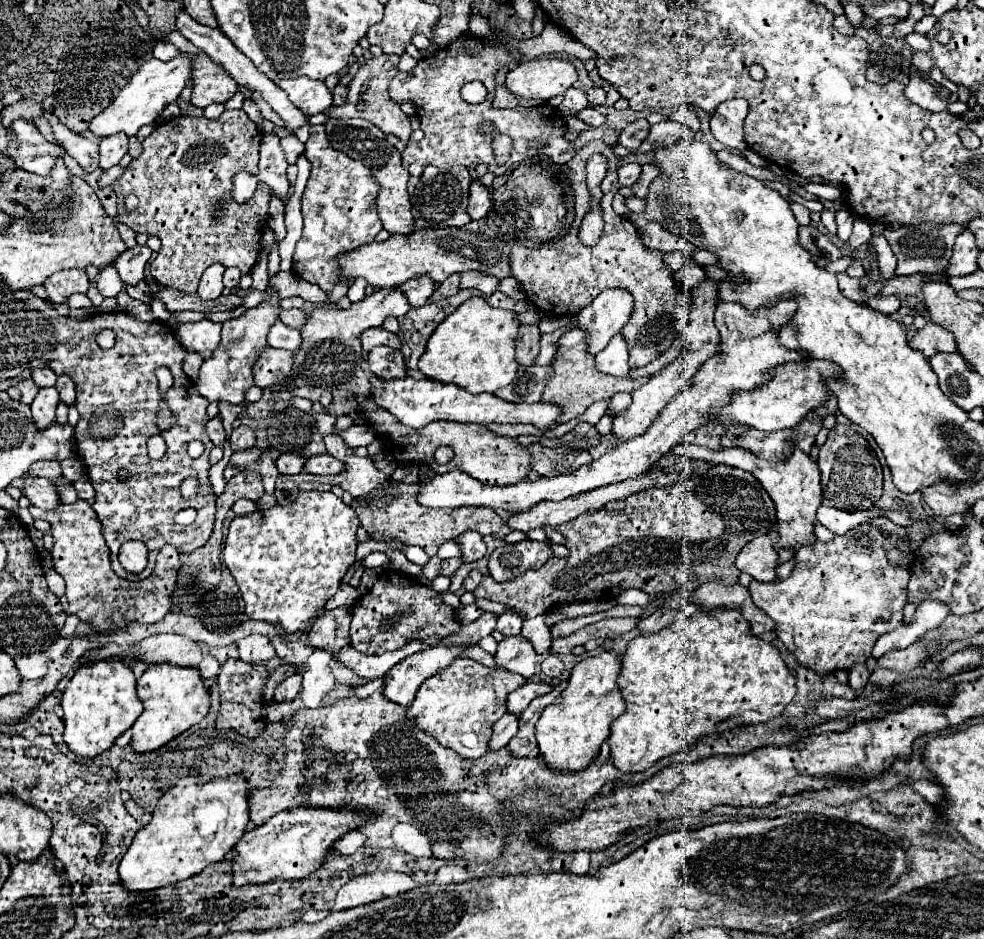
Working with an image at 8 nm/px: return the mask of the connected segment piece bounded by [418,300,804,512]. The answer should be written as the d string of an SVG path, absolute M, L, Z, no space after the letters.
M718 300L718 308L714 314L716 328L720 330L720 356L714 356L706 360L706 364L698 370L694 376L694 382L690 388L680 392L652 422L652 426L646 430L646 434L640 434L636 438L626 440L624 444L616 446L614 450L608 450L602 458L594 460L592 464L578 468L572 474L562 476L540 476L536 480L520 480L518 484L510 486L486 486L472 476L468 476L462 470L450 470L446 474L434 476L432 482L420 482L420 494L418 502L432 508L460 508L460 506L488 506L492 510L508 510L508 512L524 512L536 506L544 500L564 500L582 492L590 492L600 486L608 486L614 482L628 480L632 476L640 476L646 472L654 462L658 462L676 442L682 434L692 432L698 426L704 426L708 422L708 414L718 408L718 404L726 404L732 392L738 390L750 390L754 384L760 384L766 374L772 372L774 366L786 364L792 360L802 360L802 352L796 352L790 348L784 348L776 340L776 332L782 324L786 324L792 314L796 312L796 304L786 300L778 306L764 310L760 308L756 314L742 308L742 304L724 304Z

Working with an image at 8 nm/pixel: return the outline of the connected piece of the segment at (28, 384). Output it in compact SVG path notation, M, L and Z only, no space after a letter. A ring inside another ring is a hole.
M28 378L28 380L20 380L16 386L10 386L10 388L8 388L10 398L20 400L20 402L26 402L26 404L30 404L30 402L34 400L36 392L38 392L38 386L34 384L32 378Z

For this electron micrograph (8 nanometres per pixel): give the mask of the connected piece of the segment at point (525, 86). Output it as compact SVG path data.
M534 58L506 74L506 88L516 98L550 100L576 82L576 68L566 58Z

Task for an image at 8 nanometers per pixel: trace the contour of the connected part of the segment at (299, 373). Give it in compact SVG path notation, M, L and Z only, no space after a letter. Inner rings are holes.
M380 288L374 294L366 296L362 302L352 304L346 310L338 308L316 308L304 328L302 328L302 346L294 356L292 374L296 376L298 386L320 386L324 390L346 390L362 400L370 392L370 382L362 370L362 346L358 336L374 326L382 326L388 316L406 316L410 302L400 288Z

